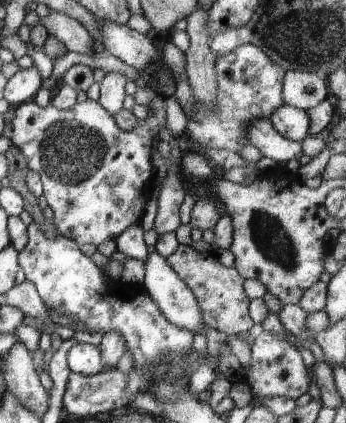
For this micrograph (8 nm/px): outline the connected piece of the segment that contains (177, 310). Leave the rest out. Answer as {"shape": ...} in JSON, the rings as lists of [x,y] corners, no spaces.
{"shape":[[[154,251],[148,254],[143,263],[145,264],[145,275],[142,279],[142,288],[156,302],[165,318],[176,326],[193,332],[194,335],[200,334],[201,327],[206,325],[201,308],[190,287],[174,272],[167,258]]]}

